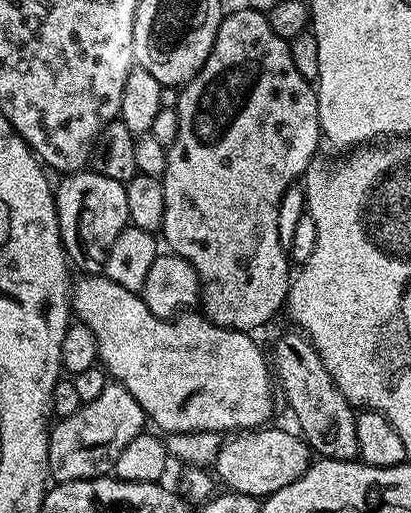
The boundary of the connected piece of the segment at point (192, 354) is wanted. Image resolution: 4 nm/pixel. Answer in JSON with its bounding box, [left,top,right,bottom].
[73,275,275,434]

